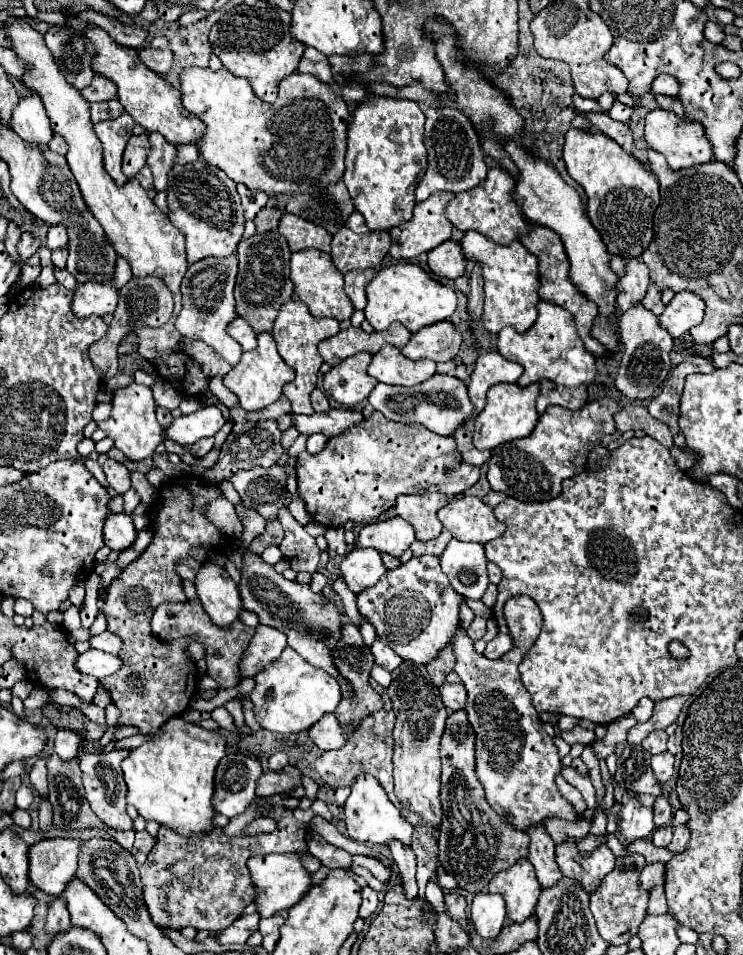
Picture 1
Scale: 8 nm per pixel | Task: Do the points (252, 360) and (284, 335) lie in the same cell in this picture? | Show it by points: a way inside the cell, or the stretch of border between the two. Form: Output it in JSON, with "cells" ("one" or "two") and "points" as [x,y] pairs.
{"cells":"two","points":[[271,332],[280,357],[284,358],[286,365],[291,367],[295,373],[294,380],[284,385],[283,396]]}

